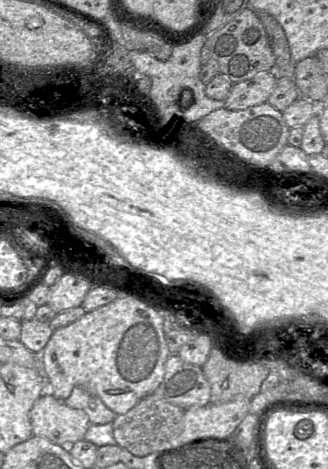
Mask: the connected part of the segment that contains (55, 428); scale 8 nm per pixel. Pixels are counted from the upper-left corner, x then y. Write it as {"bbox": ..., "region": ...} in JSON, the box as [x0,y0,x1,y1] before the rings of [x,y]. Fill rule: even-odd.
{"bbox":[29,390,91,447],"region":[[[49,390],[34,402],[29,419],[33,436],[43,437],[62,447],[84,440],[91,424],[84,411],[65,405]]]}

